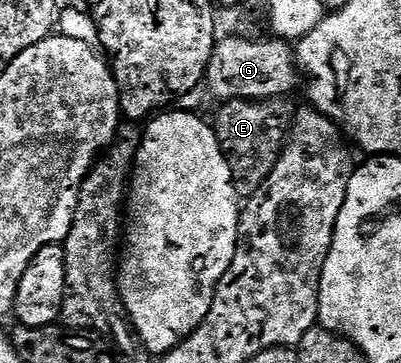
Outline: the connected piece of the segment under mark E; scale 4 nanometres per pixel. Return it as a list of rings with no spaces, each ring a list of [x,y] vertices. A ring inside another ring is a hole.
[[[283,99],[270,101],[229,101],[218,106],[219,114],[213,120],[213,128],[219,147],[231,168],[235,190],[240,195],[258,191],[273,171],[279,154],[289,136],[293,124],[293,109]]]

